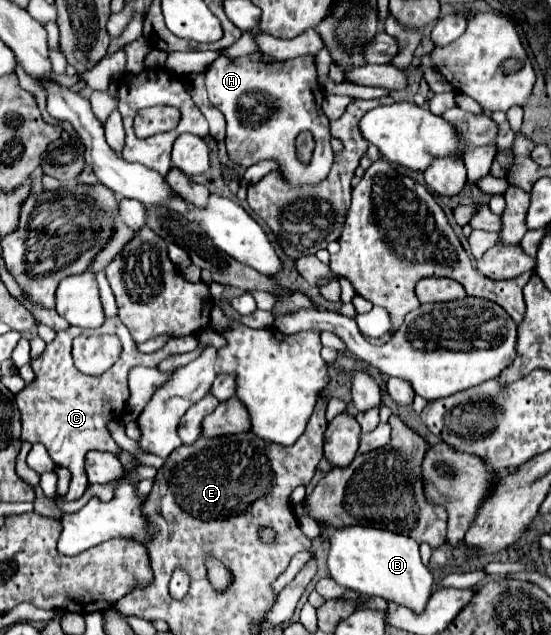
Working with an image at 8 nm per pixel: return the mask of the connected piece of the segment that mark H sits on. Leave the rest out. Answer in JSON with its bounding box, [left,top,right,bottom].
[206,52,334,188]

